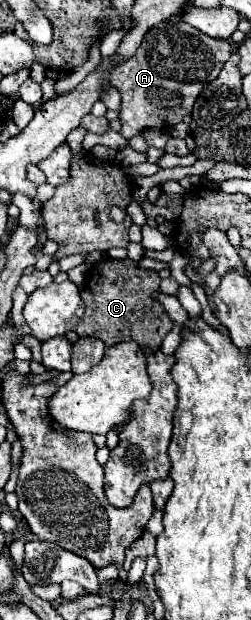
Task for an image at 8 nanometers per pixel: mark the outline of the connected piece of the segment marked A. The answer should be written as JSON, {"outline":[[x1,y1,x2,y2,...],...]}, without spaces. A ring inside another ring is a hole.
{"outline":[[163,21,149,29,137,53,109,69,109,83,121,93,121,135,131,139,143,129,177,125,191,113,199,91,219,75,229,55,229,41,207,37,185,21]]}

